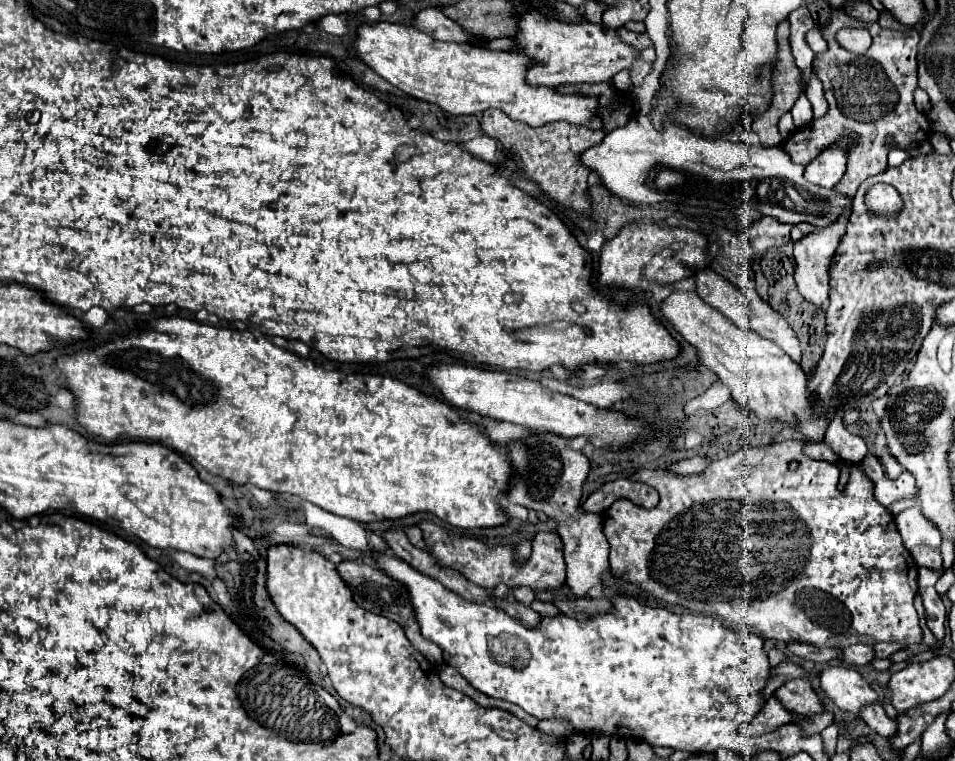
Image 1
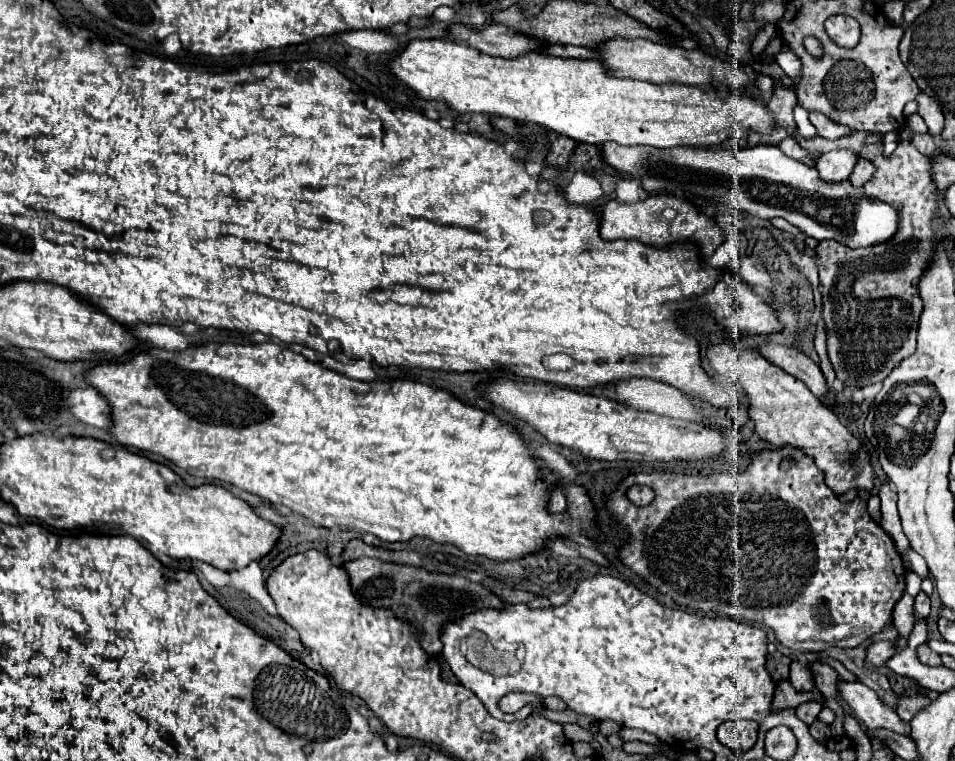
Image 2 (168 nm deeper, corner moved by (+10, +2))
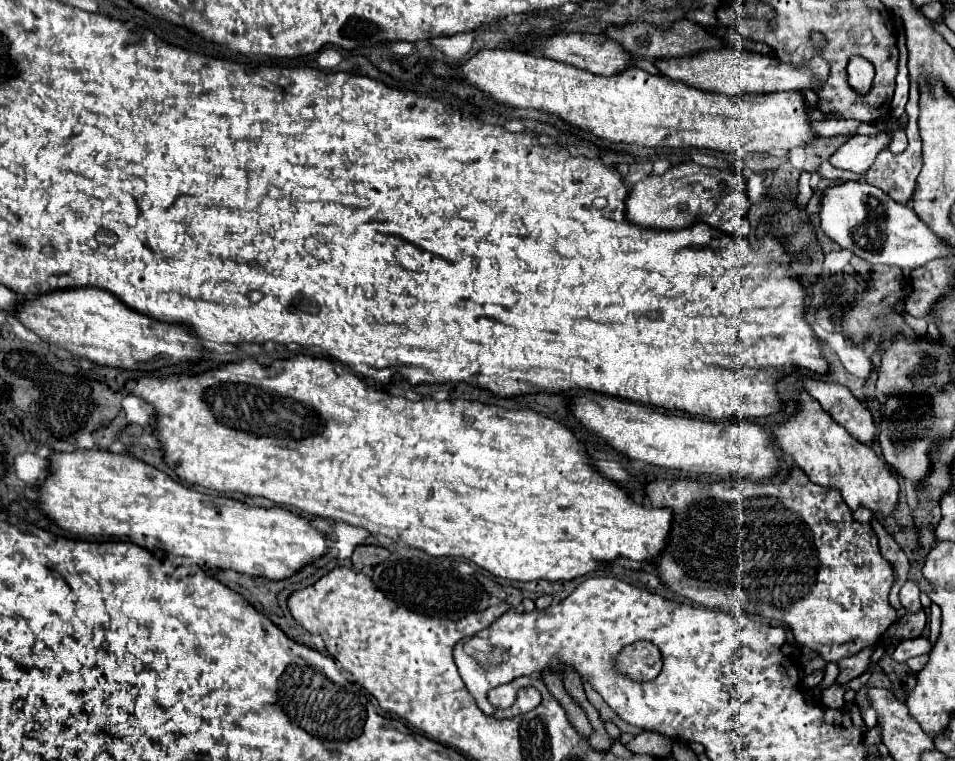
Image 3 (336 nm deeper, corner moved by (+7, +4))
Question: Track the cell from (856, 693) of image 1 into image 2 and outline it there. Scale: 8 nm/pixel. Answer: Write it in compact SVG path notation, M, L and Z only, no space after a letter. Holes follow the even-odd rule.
M839 680L837 688L841 692L841 698L849 704L853 716L859 722L863 722L869 730L885 728L885 730L909 736L911 726L903 722L891 706L883 704L875 690L867 688L861 682L845 682L845 680Z

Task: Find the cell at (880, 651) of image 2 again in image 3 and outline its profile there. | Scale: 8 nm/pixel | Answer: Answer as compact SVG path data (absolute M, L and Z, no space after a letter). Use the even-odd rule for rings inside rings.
M920 636L920 638L902 640L902 642L898 642L898 646L894 648L894 652L892 652L892 660L896 660L896 662L906 662L908 658L926 654L926 652L930 652L930 650L932 650L930 642L928 642L926 638L922 638L922 636Z

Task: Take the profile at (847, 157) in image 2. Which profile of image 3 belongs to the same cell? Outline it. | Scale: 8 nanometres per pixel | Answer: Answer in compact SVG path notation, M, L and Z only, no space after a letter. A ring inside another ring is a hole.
M880 132L874 138L852 136L848 142L844 142L830 156L830 164L840 168L840 170L848 170L848 172L854 172L854 174L864 174L872 166L878 150L888 146L888 142L890 142L890 138L888 138L886 132Z

